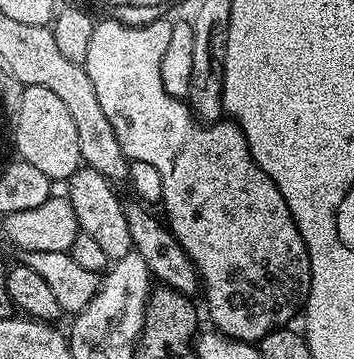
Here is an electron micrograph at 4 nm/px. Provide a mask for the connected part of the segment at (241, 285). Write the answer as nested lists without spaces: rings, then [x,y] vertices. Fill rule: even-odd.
[[[106,19],[106,21],[100,20],[98,24],[96,24],[95,30],[93,31],[93,39],[89,39],[88,57],[85,68],[87,70],[87,74],[89,75],[89,79],[93,79],[93,87],[97,91],[97,99],[101,103],[101,108],[104,109],[105,115],[107,118],[109,118],[109,123],[111,126],[113,126],[113,131],[117,135],[117,143],[121,143],[121,151],[124,155],[127,156],[128,162],[140,161],[141,163],[149,163],[156,171],[159,172],[159,174],[161,174],[161,187],[163,188],[163,200],[161,202],[161,209],[164,209],[164,211],[167,212],[167,217],[165,216],[165,224],[167,228],[171,230],[172,235],[179,240],[181,247],[185,251],[185,255],[189,255],[189,259],[195,265],[195,270],[199,272],[201,297],[204,297],[204,299],[207,300],[207,313],[209,316],[211,316],[212,323],[215,324],[212,326],[214,326],[218,332],[223,333],[227,337],[232,337],[234,341],[249,341],[252,343],[258,343],[258,341],[262,339],[263,336],[265,336],[265,334],[267,334],[269,331],[273,331],[274,329],[286,326],[288,323],[294,322],[291,320],[294,319],[295,312],[297,312],[298,309],[302,307],[302,305],[304,308],[304,306],[308,304],[311,295],[311,253],[309,250],[307,250],[307,244],[303,238],[303,231],[297,227],[297,223],[295,222],[295,215],[289,211],[289,207],[285,203],[285,199],[281,195],[281,191],[277,187],[277,183],[273,183],[273,179],[271,178],[270,173],[261,171],[261,167],[257,167],[255,156],[253,156],[253,154],[249,151],[247,134],[242,133],[241,130],[239,130],[239,126],[230,119],[220,119],[210,123],[200,123],[197,120],[195,114],[192,113],[191,107],[187,104],[186,100],[180,99],[178,97],[171,97],[165,91],[165,87],[161,84],[161,58],[164,57],[165,51],[169,47],[169,35],[171,34],[171,26],[172,22],[167,19],[151,22],[147,26],[125,26],[122,25],[122,23],[119,21],[114,21],[112,19]]]

